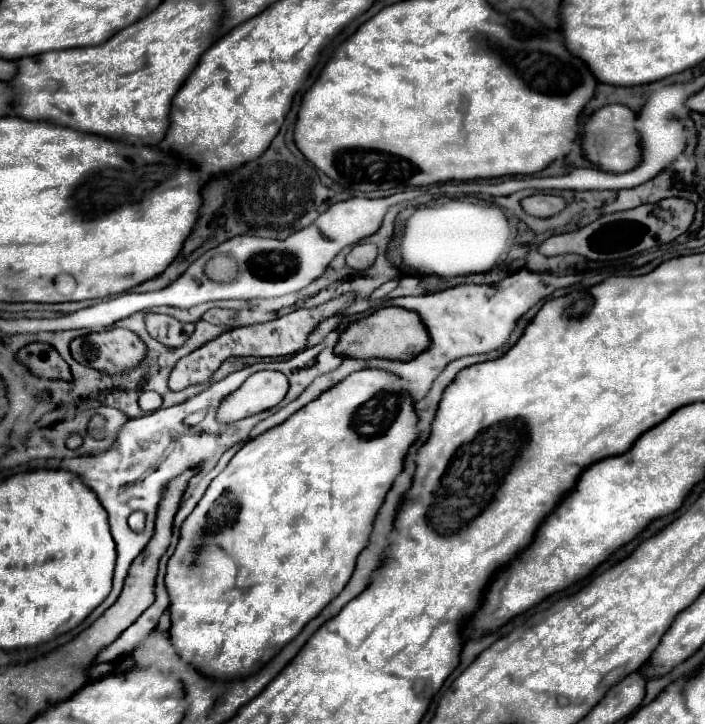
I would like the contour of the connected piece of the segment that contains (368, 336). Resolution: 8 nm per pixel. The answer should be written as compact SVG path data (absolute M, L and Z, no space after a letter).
M384 307L378 309L374 315L352 323L342 335L336 345L336 355L350 357L350 359L392 359L392 361L410 361L418 353L428 347L430 339L414 311L400 309L400 307Z

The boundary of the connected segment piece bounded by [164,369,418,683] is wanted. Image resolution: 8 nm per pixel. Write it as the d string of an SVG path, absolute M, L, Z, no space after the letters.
M366 369L352 373L332 389L324 391L318 399L310 401L306 407L290 415L284 423L264 431L262 435L246 441L246 445L232 457L226 469L210 483L208 491L196 505L196 509L186 517L180 527L180 541L176 551L172 553L166 567L166 591L170 597L170 639L176 647L176 653L210 683L230 683L238 679L246 679L258 673L284 645L288 645L302 627L312 621L348 583L358 553L366 547L368 535L372 531L372 521L382 505L382 497L392 487L396 475L402 471L402 459L410 447L410 443L418 437L416 419L414 419L412 397L406 391L406 383L386 371Z

